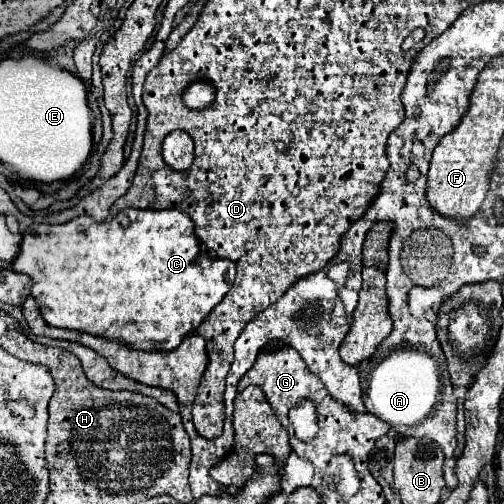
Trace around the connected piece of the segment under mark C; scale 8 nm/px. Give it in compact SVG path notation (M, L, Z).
M124 210L124 216L114 216L106 222L94 222L88 216L78 216L66 224L50 226L50 224L32 224L28 226L28 232L22 236L20 252L12 262L12 268L16 272L28 274L32 278L32 296L38 304L38 310L48 326L54 328L68 328L78 330L86 334L96 334L102 338L108 338L112 342L126 344L136 350L174 350L182 342L182 338L198 328L198 324L210 314L210 310L222 302L222 298L228 294L228 290L234 284L234 262L226 258L210 258L200 246L198 238L194 236L194 222L188 214L182 214L180 210Z

